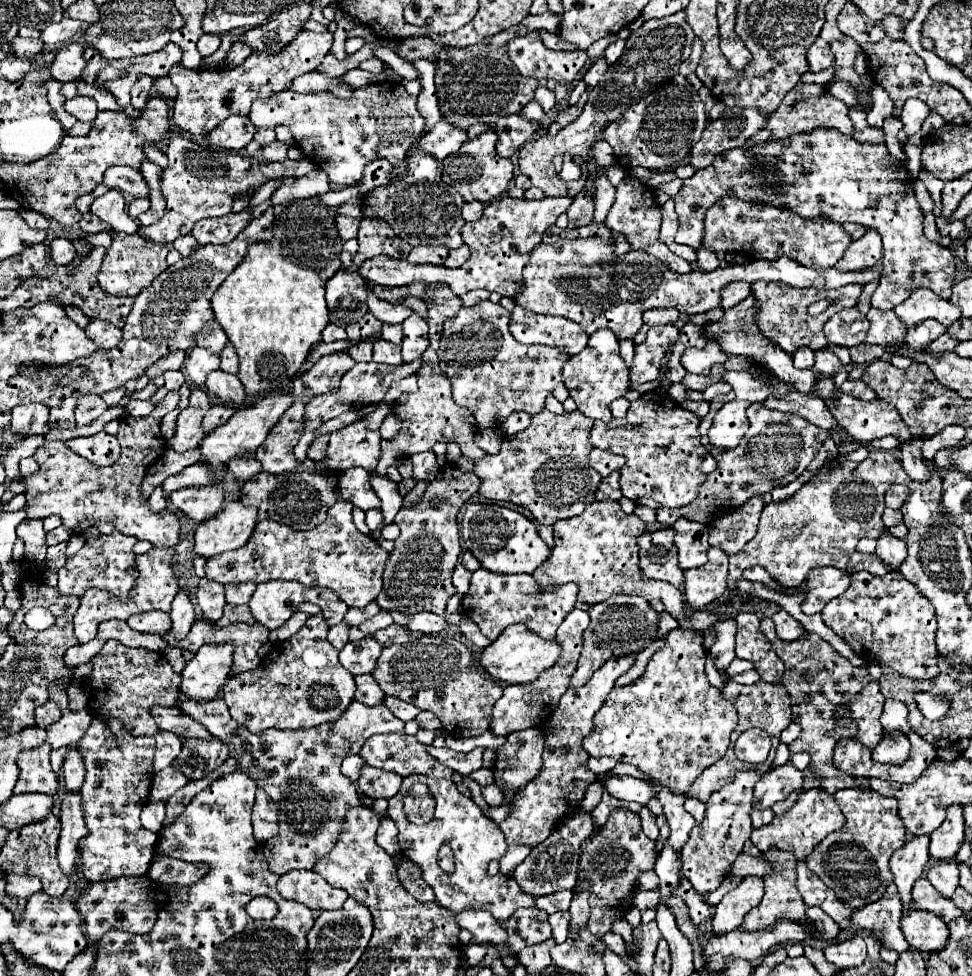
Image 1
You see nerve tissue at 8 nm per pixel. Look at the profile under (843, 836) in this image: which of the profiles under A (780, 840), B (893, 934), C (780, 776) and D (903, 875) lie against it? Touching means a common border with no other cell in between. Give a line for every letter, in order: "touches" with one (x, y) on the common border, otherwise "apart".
A: touches (833, 831)
B: touches (878, 898)
C: apart
D: touches (890, 858)

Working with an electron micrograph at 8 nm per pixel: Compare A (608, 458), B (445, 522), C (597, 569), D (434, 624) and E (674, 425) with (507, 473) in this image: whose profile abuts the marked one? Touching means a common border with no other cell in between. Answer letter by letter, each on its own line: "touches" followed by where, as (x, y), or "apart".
A: touches (591, 465)
B: touches (478, 479)
C: touches (576, 515)
D: apart
E: touches (589, 435)

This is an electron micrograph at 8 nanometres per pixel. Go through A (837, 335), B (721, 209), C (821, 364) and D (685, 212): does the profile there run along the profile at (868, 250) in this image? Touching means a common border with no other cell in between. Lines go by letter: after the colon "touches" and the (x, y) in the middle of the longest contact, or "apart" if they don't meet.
A: apart
B: touches (843, 255)
C: apart
D: touches (881, 242)

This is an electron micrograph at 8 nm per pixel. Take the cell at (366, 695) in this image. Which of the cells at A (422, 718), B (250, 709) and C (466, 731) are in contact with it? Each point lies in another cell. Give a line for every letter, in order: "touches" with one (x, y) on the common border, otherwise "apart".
A: apart
B: touches (355, 687)
C: touches (378, 685)

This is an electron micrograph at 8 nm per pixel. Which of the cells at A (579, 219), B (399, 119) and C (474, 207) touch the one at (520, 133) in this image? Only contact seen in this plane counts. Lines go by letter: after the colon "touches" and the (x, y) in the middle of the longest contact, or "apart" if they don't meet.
A: apart
B: apart
C: apart

